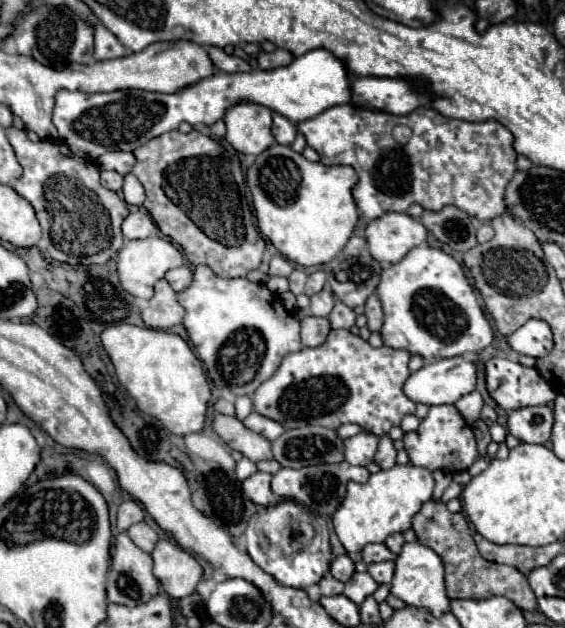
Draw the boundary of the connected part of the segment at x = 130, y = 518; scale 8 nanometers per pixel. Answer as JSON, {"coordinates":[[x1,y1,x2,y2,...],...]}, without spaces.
{"coordinates":[[126,500,118,506,118,528,126,530,128,526,142,522,144,520,144,508,134,502,134,500]]}

